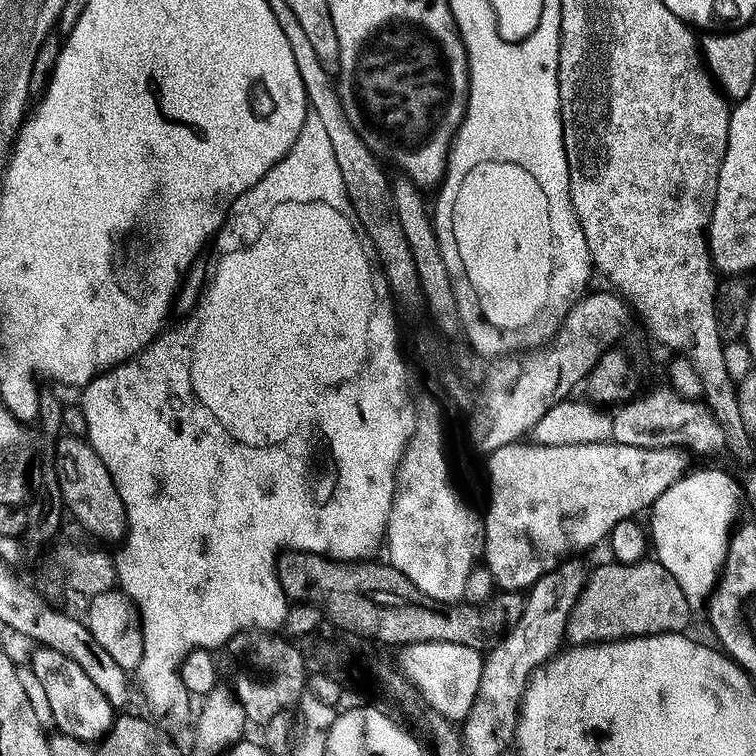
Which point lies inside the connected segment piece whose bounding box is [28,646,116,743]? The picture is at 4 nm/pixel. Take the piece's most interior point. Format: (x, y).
(80, 709)

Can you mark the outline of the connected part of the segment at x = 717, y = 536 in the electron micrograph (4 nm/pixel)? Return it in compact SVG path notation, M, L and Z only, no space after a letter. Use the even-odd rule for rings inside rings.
M700 468L675 480L652 503L650 544L655 559L674 574L674 582L682 586L682 594L686 594L686 602L694 610L707 605L708 597L719 581L724 558L728 555L728 541L740 512L740 496L742 500L739 479L736 481L730 473L719 472L716 468Z

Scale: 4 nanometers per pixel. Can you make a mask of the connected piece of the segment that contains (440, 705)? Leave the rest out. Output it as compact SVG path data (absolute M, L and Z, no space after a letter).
M418 642L399 647L397 671L410 681L421 701L448 721L463 723L481 682L483 655L473 647L452 642Z

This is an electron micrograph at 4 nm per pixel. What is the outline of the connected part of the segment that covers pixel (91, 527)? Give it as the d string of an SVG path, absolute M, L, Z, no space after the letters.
M61 435L56 442L56 464L58 486L61 487L61 498L67 515L97 541L123 541L126 536L124 503L114 486L114 478L110 478L110 470L106 470L102 458L98 458L87 439L83 436Z

